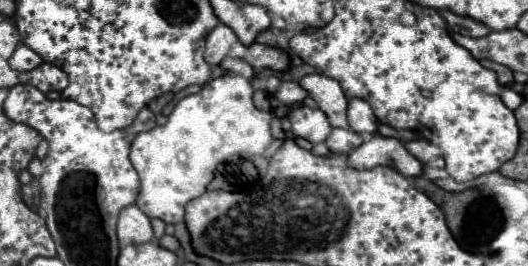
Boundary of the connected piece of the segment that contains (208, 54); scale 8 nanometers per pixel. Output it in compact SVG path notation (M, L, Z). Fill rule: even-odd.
M219 23L209 35L207 35L207 45L205 45L205 61L209 65L219 65L221 59L227 55L231 45L237 41L237 35L233 29L227 25Z

